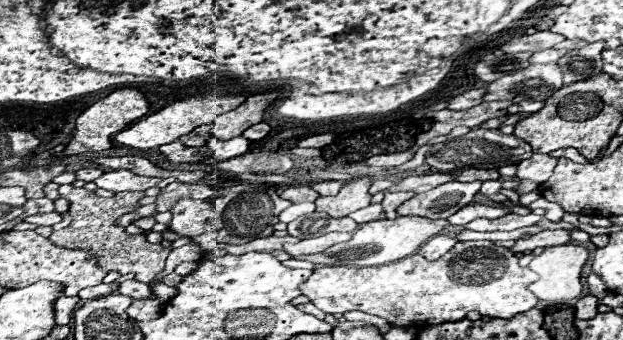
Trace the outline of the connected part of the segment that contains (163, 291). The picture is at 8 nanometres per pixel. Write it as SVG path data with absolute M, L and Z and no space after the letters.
M158 283L158 285L156 285L156 287L152 287L152 289L154 289L156 297L158 297L162 303L170 301L170 299L177 295L176 287L170 287L166 285L166 283Z

